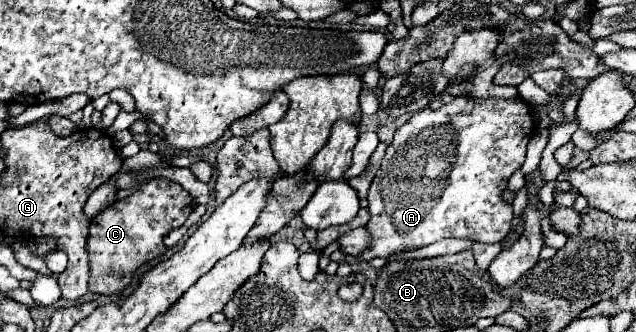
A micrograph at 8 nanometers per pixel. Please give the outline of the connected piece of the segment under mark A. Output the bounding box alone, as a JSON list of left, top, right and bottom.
[359,96,533,262]

